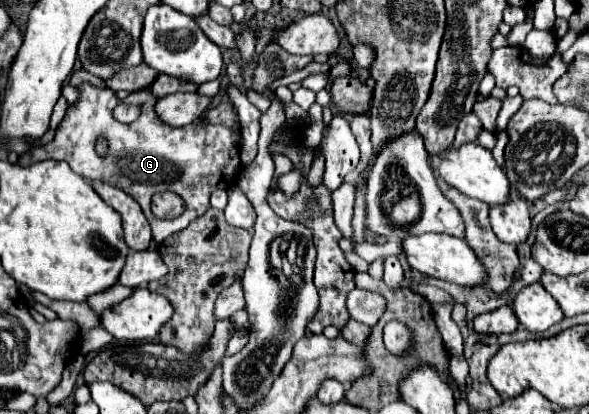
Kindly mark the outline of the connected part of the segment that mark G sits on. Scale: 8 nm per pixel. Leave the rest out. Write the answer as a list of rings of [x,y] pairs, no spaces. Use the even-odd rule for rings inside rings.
[[[90,83],[80,85],[80,101],[66,113],[64,121],[56,129],[56,137],[48,145],[34,147],[32,153],[26,153],[20,157],[20,165],[32,165],[36,161],[56,159],[66,161],[72,171],[82,175],[90,181],[104,181],[112,187],[118,187],[126,191],[130,197],[134,197],[150,227],[152,237],[156,243],[162,243],[172,233],[182,231],[188,227],[192,219],[198,215],[204,215],[210,207],[210,195],[214,189],[230,187],[236,173],[226,173],[226,167],[230,167],[232,157],[232,169],[242,169],[240,163],[240,133],[230,131],[226,125],[186,125],[186,127],[172,127],[160,121],[160,117],[154,113],[158,97],[154,97],[148,89],[146,91],[134,91],[132,93],[132,105],[140,107],[140,117],[132,125],[118,123],[112,117],[112,109],[118,105],[118,99],[114,91],[110,89],[96,89]],[[98,135],[108,137],[108,155],[106,159],[100,159],[94,151],[94,141]],[[160,191],[172,191],[178,197],[184,199],[186,209],[182,215],[178,215],[174,221],[162,221],[152,215],[150,203],[152,195]]]

